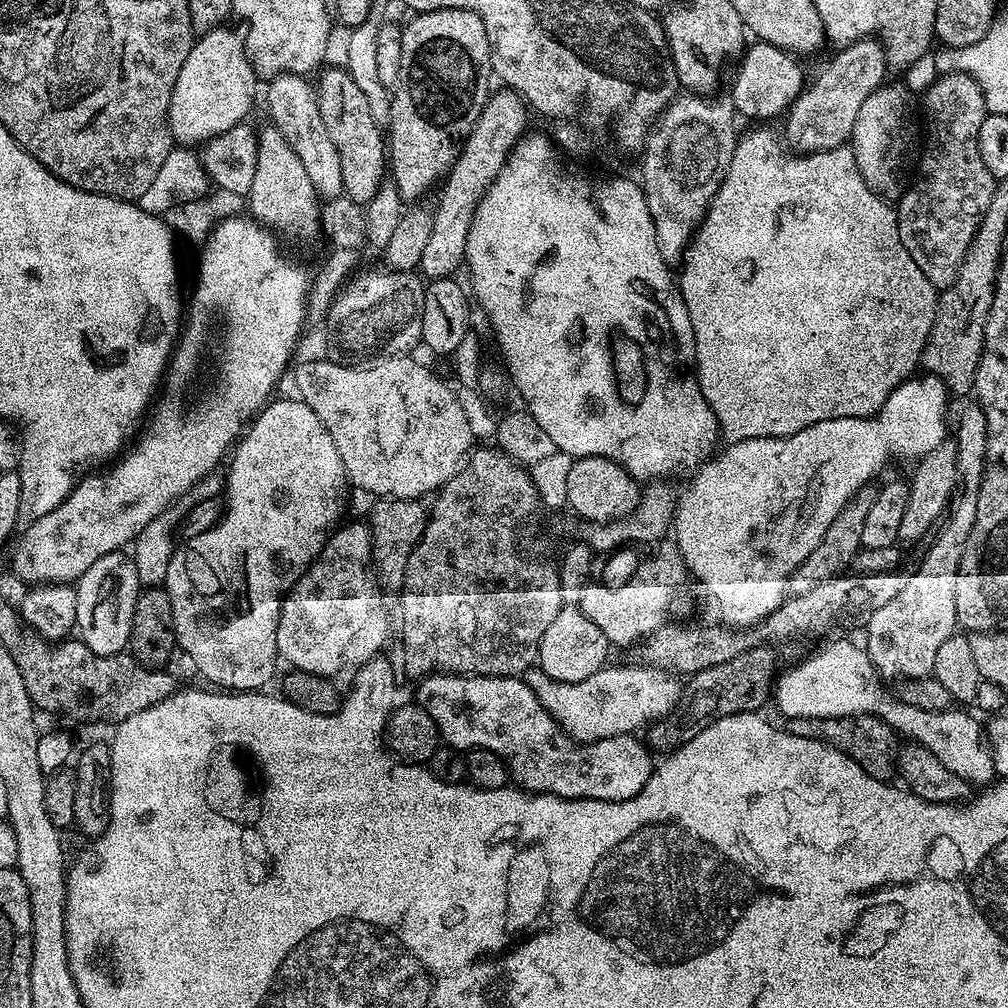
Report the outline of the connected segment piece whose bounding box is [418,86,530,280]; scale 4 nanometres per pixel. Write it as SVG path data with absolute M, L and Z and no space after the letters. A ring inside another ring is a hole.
M500 86L497 89L482 106L474 126L446 173L446 179L439 185L440 197L437 198L432 213L433 230L427 239L426 250L422 253L418 267L428 280L440 280L444 276L455 277L459 268L461 271L466 250L466 234L481 195L499 174L516 141L525 135L524 126L528 122L528 116L530 117L528 105L519 93L511 88Z

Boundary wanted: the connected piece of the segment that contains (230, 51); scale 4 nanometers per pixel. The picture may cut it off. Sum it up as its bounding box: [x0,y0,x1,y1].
[168,26,258,145]

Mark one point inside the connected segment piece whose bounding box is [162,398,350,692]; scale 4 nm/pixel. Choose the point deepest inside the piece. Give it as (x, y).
(286, 486)

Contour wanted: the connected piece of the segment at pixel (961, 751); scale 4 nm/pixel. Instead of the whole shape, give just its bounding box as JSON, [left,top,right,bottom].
[774,640,998,786]

